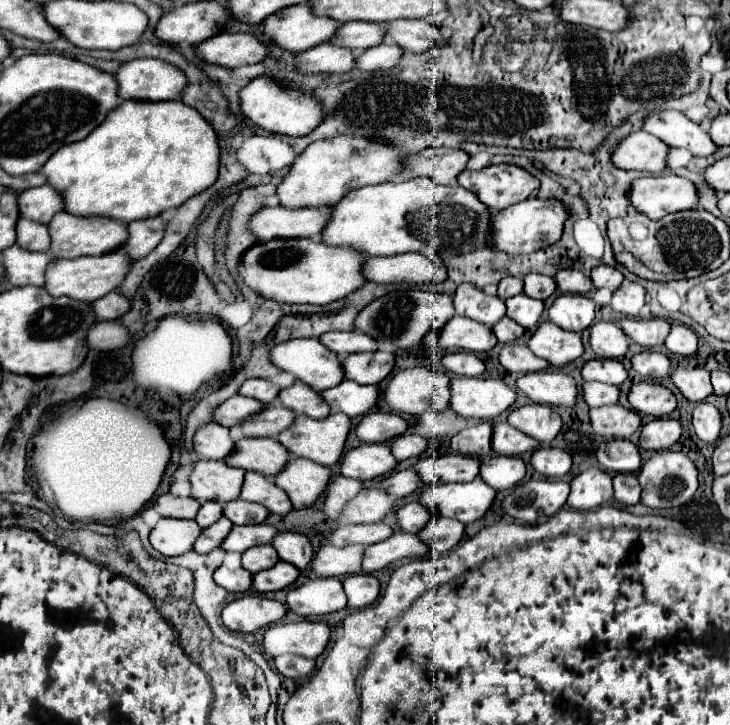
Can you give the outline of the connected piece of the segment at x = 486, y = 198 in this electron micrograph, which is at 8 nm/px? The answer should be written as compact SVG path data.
M515 163L463 171L463 175L459 175L459 183L461 187L477 193L479 199L495 211L521 203L539 191L539 179Z

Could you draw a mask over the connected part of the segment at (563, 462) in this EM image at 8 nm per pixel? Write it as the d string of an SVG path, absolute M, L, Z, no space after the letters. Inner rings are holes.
M541 447L533 453L531 465L537 473L545 477L563 477L569 473L573 459L567 451L557 449L557 447Z

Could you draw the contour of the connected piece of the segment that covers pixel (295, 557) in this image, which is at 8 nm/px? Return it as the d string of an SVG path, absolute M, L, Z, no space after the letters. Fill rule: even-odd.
M279 533L271 543L281 561L293 563L297 569L305 569L313 559L313 547L305 535L299 533Z

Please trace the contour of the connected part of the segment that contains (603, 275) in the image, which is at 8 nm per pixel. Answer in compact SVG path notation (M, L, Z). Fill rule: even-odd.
M599 265L591 271L593 275L593 287L607 287L611 291L615 291L621 283L623 283L623 273L615 267L609 267L609 265Z

